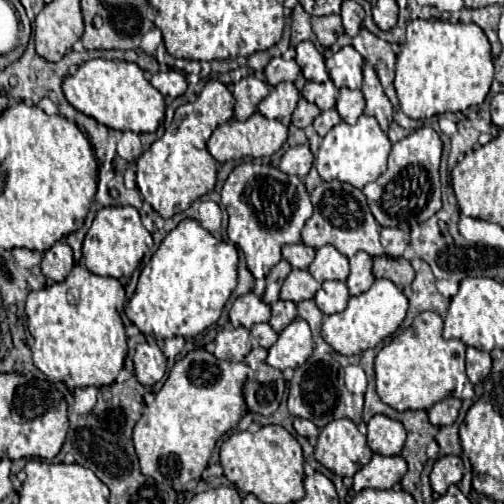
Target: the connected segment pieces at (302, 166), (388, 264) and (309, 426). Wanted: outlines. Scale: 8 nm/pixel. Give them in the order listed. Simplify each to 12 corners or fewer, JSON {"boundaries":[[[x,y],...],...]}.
{"boundaries":[[[308,144],[288,148],[278,168],[304,178],[312,168]],[[374,258],[374,276],[388,278],[398,288],[414,280],[406,258]],[[294,418],[294,430],[312,444],[318,428],[310,420]]]}

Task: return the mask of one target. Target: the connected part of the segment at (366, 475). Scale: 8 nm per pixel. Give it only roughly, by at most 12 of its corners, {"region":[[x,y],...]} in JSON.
{"region":[[374,454],[352,488],[390,490],[406,474],[402,456]]}

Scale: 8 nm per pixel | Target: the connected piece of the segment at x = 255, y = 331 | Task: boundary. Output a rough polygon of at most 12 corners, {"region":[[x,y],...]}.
{"region":[[254,324],[250,334],[262,348],[270,348],[278,334],[270,324]]}

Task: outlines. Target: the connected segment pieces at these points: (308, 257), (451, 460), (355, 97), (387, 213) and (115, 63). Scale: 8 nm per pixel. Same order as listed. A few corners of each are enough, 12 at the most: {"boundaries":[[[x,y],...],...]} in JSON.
{"boundaries":[[[302,242],[282,248],[292,268],[312,264],[314,248]],[[456,455],[436,460],[430,472],[432,490],[444,494],[466,470]],[[342,88],[336,110],[348,124],[356,124],[364,110],[360,90]],[[430,126],[392,144],[364,186],[380,226],[410,230],[442,208],[442,142]],[[88,60],[64,78],[76,110],[154,132],[164,96],[132,62]]]}

